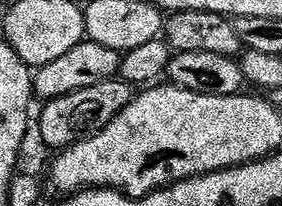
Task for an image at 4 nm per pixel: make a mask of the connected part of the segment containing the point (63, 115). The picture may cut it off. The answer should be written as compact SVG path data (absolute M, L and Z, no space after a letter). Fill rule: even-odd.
M120 78L100 82L100 86L88 86L88 90L80 90L72 93L71 96L56 98L45 101L41 105L42 113L36 116L36 123L40 126L40 134L44 134L44 142L52 150L69 148L77 144L79 140L99 132L104 126L108 126L120 110L127 108L136 95L136 88L133 84L126 84Z

